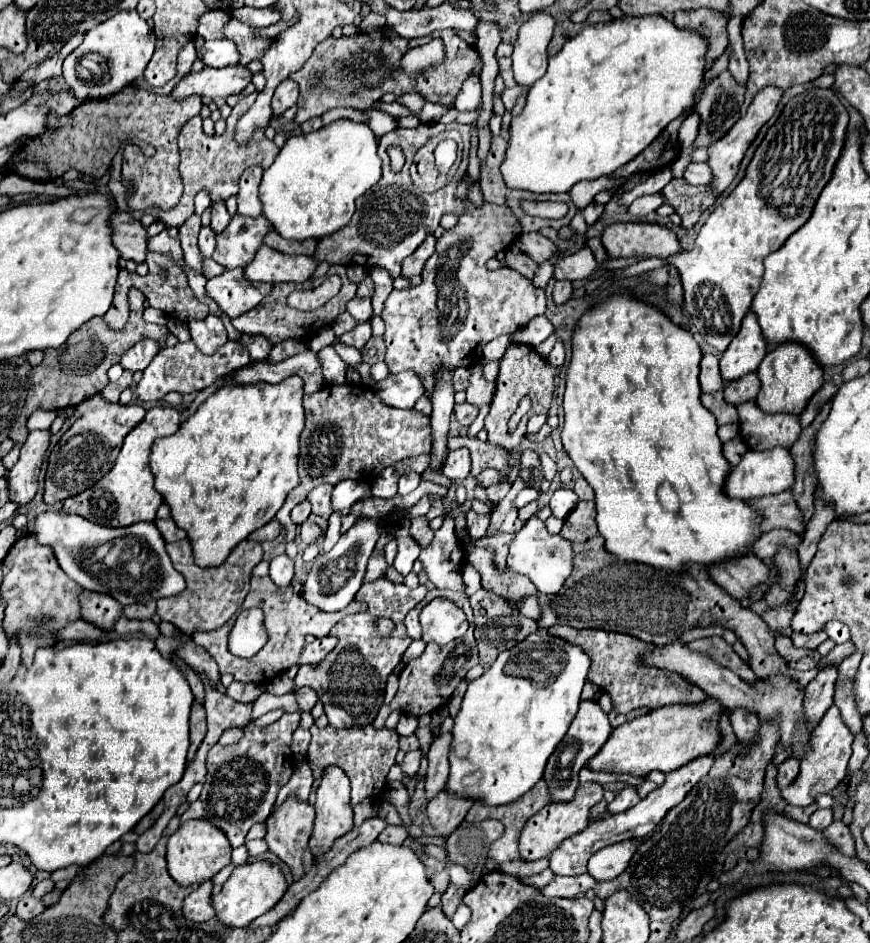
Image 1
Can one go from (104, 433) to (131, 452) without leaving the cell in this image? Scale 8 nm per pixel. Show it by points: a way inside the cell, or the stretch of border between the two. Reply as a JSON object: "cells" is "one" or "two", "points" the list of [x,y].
{"cells":"two","points":[[63,502],[68,497],[79,495],[82,491],[93,487],[112,470],[122,450],[124,439],[144,419],[147,411]]}

